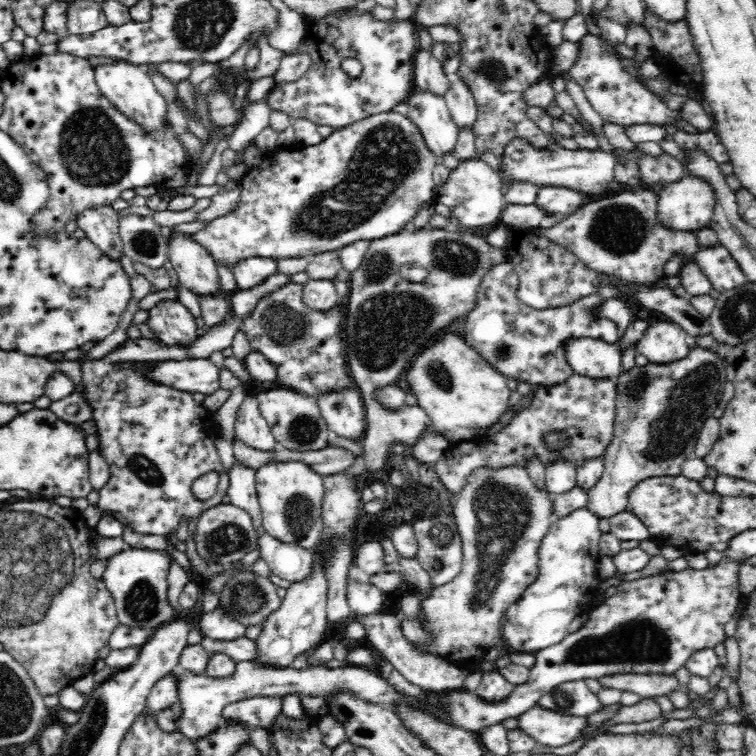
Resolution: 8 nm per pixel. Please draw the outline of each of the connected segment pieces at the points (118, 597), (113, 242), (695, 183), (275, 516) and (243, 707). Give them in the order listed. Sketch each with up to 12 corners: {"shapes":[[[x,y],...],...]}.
{"shapes":[[[128,547],[101,579],[120,624],[153,631],[168,604],[168,551]],[[118,211],[76,214],[85,237],[108,258],[124,256]],[[684,174],[662,186],[658,222],[672,230],[709,226],[716,193]],[[300,461],[255,472],[264,529],[310,549],[320,540],[324,476]],[[255,696],[227,704],[224,720],[267,729],[282,710],[284,696]]]}

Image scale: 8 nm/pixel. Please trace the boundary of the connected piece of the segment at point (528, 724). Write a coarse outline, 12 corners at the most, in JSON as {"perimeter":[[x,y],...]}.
{"perimeter":[[536,705],[517,728],[538,745],[564,746],[590,725],[586,717]]}

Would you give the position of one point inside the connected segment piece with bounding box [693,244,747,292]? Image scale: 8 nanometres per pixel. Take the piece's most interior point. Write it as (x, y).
(721, 268)

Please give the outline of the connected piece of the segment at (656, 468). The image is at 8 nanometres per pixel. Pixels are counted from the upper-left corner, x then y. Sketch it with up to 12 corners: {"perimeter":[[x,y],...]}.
{"perimeter":[[694,345],[618,376],[614,437],[586,508],[679,476],[722,399],[726,360]]}

